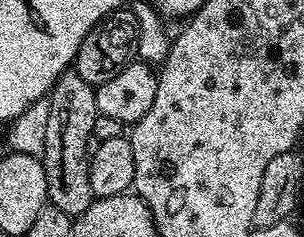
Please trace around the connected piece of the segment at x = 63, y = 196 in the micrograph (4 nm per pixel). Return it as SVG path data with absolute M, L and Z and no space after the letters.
M70 68L65 73L60 74L57 83L49 89L47 95L50 107L48 109L47 138L44 141L43 152L40 156L41 162L45 166L47 176L47 196L48 205L59 208L59 212L67 212L69 217L76 219L95 200L91 192L91 176L89 175L89 156L91 153L91 139L93 129L97 119L97 92L83 76L79 76L76 69Z

